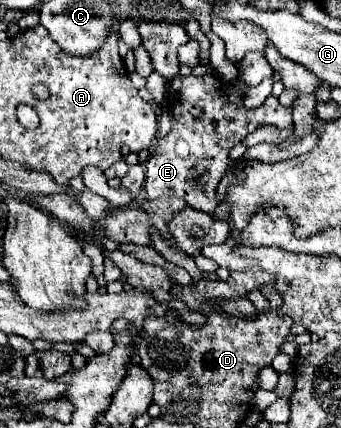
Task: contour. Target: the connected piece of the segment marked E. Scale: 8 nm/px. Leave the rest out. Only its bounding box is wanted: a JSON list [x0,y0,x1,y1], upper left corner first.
[144,75,294,215]

